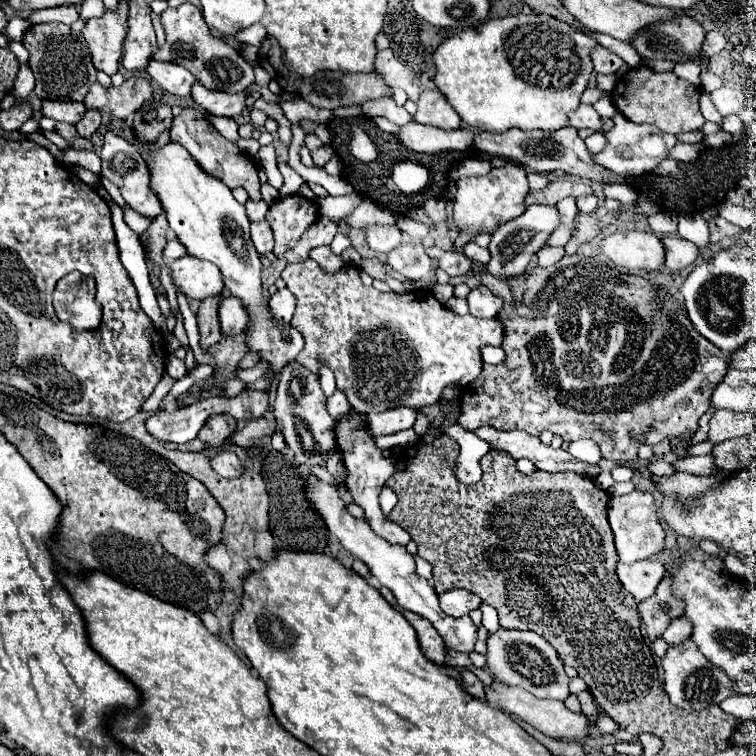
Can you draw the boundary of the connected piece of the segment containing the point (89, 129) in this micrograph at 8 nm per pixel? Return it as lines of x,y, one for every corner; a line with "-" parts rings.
87,110
85,112
85,116
77,122
77,132
81,134
81,136
85,136
85,138
91,138
91,134
99,128
99,124
101,124
101,114
99,114
99,110

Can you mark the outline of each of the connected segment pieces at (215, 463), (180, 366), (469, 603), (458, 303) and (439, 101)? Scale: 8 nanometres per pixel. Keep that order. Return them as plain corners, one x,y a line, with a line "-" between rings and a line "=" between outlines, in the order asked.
219,450
215,458
211,458
211,466
223,478
241,478
245,472
239,458
233,452
225,452
225,450
=
169,356
167,360
167,372
173,380
181,380
185,374
187,374
187,368
185,368
185,362
175,358
175,356
=
449,590
439,596
439,602
441,602
441,608
453,618
467,616
471,614
471,610
479,610
483,604
481,598
471,594
469,590
=
451,298
447,304
445,304
449,310
453,310
455,314
459,314
459,316
465,316
465,314
469,314
469,304
467,304
467,300
465,298
=
435,88
435,90
425,90
419,100
417,100
417,112
415,112
415,122
419,124
431,124
437,128
453,130
461,126
461,118
453,110
447,98

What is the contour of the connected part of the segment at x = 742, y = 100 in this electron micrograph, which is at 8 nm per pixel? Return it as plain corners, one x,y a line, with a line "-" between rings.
723,86
715,92
711,92
711,100
717,106
717,110
721,112
721,116
739,114
747,106
747,96
743,94
743,90
737,90
731,86

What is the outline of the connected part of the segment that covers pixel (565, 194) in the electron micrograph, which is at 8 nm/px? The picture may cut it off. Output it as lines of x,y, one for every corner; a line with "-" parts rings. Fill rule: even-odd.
555,180
549,182
543,190
531,190
525,198
525,204
545,204
545,206
555,206
559,200
573,196
575,200
581,196
591,196
593,190
583,184
583,182
569,182
569,180

